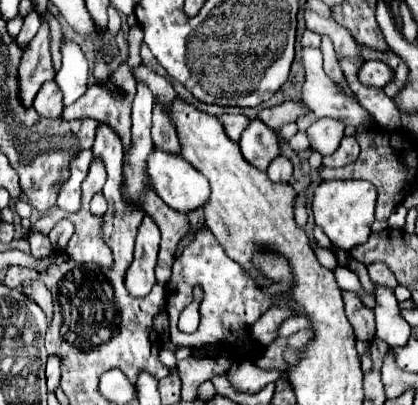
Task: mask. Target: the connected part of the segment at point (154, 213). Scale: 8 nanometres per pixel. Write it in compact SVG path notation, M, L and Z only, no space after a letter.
M151 189L146 193L142 207L156 221L156 225L162 233L160 255L158 255L158 263L156 263L156 279L160 285L166 285L170 279L170 267L176 257L176 247L188 235L190 223L188 223L186 215L174 213Z

